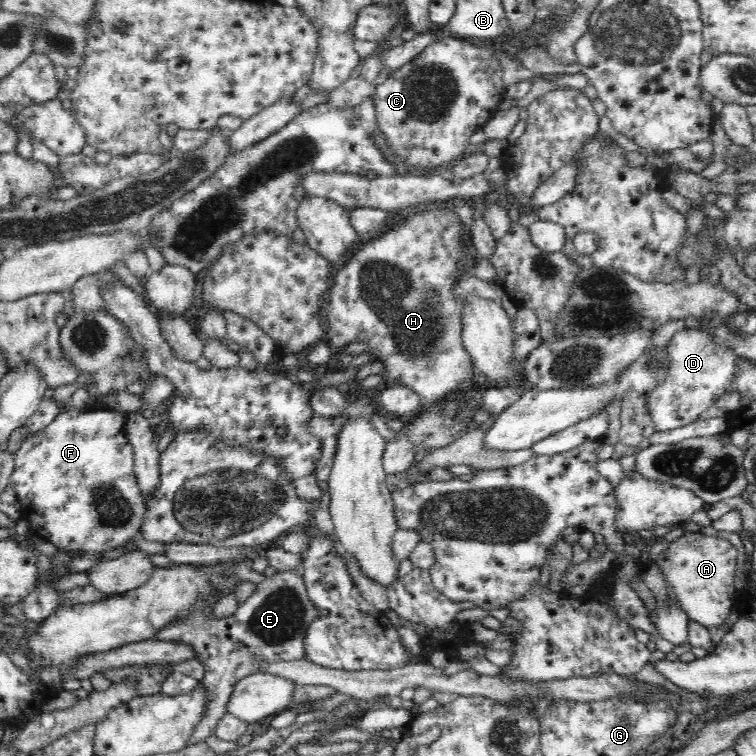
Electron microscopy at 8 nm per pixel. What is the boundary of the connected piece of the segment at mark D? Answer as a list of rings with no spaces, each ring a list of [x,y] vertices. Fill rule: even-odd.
[[[685,328],[676,332],[667,344],[668,355],[672,357],[668,378],[658,380],[656,388],[645,395],[648,412],[652,413],[652,419],[658,431],[672,430],[686,426],[700,416],[709,406],[712,406],[718,398],[726,394],[727,384],[735,371],[735,362],[740,359],[729,350],[723,348],[711,340],[707,329]]]

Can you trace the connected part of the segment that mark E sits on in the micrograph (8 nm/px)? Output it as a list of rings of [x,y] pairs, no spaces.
[[[300,567],[280,570],[270,578],[266,577],[256,584],[256,590],[247,600],[238,603],[234,614],[224,618],[216,618],[215,603],[200,597],[183,617],[172,619],[154,633],[154,637],[160,640],[190,643],[198,653],[196,658],[206,668],[200,680],[206,706],[201,721],[193,726],[187,745],[206,743],[210,736],[214,736],[218,722],[227,714],[227,700],[239,678],[257,672],[263,662],[303,659],[303,636],[317,615],[307,595],[304,574]]]

